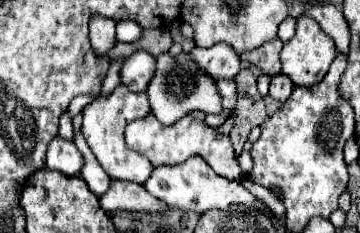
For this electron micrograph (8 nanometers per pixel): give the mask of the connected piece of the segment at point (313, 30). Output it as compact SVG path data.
M301 16L297 18L295 36L289 42L285 42L281 50L281 64L283 64L281 72L289 76L295 86L313 86L327 74L335 56L337 56L337 48L333 40L319 28L319 24L313 18Z

